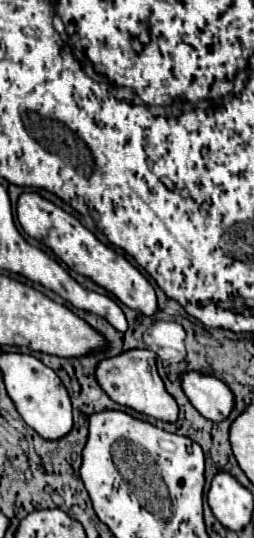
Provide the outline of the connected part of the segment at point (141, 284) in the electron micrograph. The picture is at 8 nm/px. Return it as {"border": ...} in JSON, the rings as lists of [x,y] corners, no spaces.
{"border":[[[23,193],[19,197],[19,201],[17,201],[17,219],[19,219],[23,231],[29,237],[33,237],[33,239],[45,243],[47,247],[51,247],[53,253],[61,261],[65,261],[69,269],[75,269],[79,275],[89,277],[99,287],[113,293],[127,307],[131,307],[135,311],[141,311],[143,315],[155,315],[155,311],[157,311],[157,295],[155,295],[153,285],[123,255],[115,253],[109,247],[105,247],[73,215],[65,213],[63,209],[59,209],[57,205],[53,205],[51,201],[43,199],[37,193]]]}

